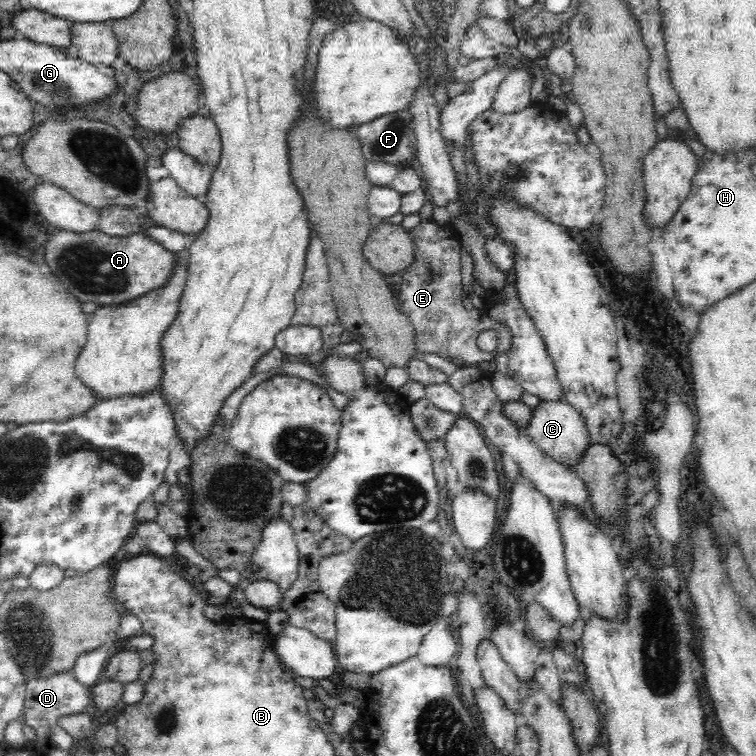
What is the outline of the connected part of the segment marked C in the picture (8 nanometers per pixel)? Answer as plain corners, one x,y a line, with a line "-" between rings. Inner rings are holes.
542,401
532,408
532,418
527,427
530,440
556,462
567,468
576,469
582,454
591,441
584,417
570,404
558,401

